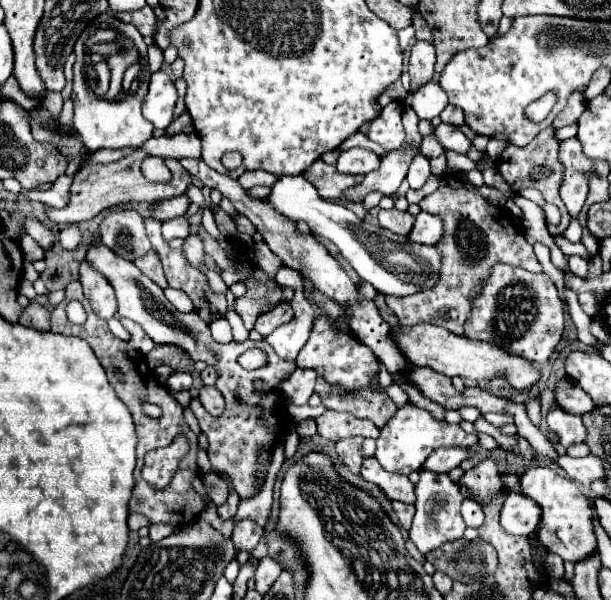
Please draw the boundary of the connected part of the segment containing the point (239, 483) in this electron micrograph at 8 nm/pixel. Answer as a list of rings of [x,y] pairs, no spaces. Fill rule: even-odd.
[[[96,236],[96,246],[90,246],[86,258],[98,272],[102,272],[108,278],[108,282],[116,290],[118,314],[122,318],[128,318],[128,320],[140,324],[142,330],[156,344],[174,344],[174,346],[182,348],[194,362],[202,360],[208,366],[216,368],[216,372],[218,372],[216,388],[220,390],[220,394],[226,400],[226,410],[218,418],[202,418],[200,414],[196,416],[200,430],[208,438],[208,458],[212,464],[212,472],[226,474],[232,482],[232,488],[240,496],[240,500],[256,496],[260,492],[260,488],[258,488],[258,448],[272,448],[274,450],[276,442],[280,442],[280,436],[288,426],[288,420],[280,420],[286,416],[286,412],[284,412],[286,408],[282,406],[282,404],[286,404],[286,400],[280,398],[282,396],[280,384],[296,370],[296,362],[282,360],[280,356],[276,356],[274,348],[270,348],[270,344],[264,338],[260,338],[256,342],[252,342],[250,338],[244,342],[232,340],[228,344],[214,342],[210,336],[208,324],[202,322],[196,312],[190,312],[190,314],[178,312],[166,300],[164,290],[160,286],[156,286],[148,276],[144,276],[132,262],[114,256],[114,252],[110,252],[110,248],[100,244],[98,236]],[[250,348],[262,348],[268,354],[268,364],[264,368],[244,370],[238,364],[238,356]],[[256,380],[262,380],[262,384],[264,384],[262,392],[258,392],[254,388]]]

